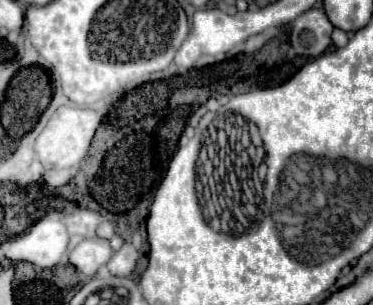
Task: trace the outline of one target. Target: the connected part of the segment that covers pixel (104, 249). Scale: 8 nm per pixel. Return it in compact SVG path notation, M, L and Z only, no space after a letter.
M85 239L69 255L69 261L85 277L93 277L101 265L105 265L113 255L113 249L107 239Z

